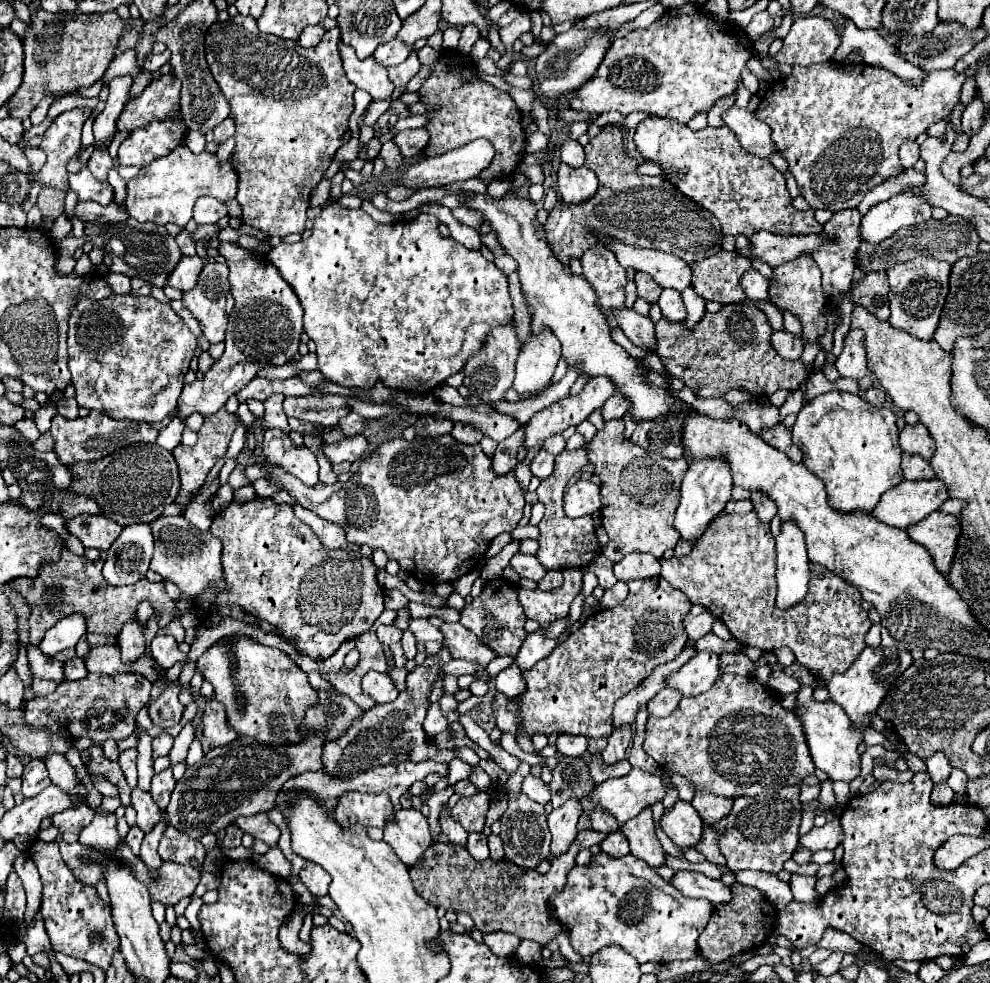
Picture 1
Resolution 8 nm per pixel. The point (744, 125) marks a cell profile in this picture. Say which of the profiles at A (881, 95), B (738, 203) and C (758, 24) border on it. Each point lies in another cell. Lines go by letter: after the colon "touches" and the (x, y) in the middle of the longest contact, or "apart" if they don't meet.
A: touches (768, 129)
B: touches (742, 146)
C: apart

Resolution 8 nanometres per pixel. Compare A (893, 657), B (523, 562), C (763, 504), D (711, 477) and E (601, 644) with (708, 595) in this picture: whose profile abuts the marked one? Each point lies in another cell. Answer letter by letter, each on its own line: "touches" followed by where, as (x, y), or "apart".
A: touches (847, 667)
B: apart
C: touches (760, 518)
D: touches (706, 528)
E: touches (676, 588)

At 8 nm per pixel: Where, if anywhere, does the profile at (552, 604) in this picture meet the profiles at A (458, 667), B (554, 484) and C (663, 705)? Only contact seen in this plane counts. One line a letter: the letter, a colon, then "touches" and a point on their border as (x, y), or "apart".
A: apart
B: touches (573, 567)
C: apart

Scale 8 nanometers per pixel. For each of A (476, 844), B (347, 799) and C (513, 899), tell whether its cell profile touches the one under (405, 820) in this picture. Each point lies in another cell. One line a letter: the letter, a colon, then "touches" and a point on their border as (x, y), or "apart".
A: apart
B: touches (389, 819)
C: touches (420, 858)

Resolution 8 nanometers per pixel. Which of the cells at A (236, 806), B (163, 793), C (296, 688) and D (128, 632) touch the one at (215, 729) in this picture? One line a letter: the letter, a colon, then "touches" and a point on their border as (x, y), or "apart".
A: touches (222, 746)
B: apart
C: touches (226, 715)
D: apart

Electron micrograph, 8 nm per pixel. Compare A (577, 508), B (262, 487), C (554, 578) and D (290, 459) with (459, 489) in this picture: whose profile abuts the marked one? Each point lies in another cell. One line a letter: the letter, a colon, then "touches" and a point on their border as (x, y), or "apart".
A: apart
B: touches (275, 482)
C: apart
D: touches (289, 473)

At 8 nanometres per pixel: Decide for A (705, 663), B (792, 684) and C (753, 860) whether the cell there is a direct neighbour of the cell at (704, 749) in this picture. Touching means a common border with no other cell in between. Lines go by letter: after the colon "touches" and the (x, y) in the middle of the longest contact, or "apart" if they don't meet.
A: touches (705, 691)
B: touches (773, 691)
C: touches (764, 791)

